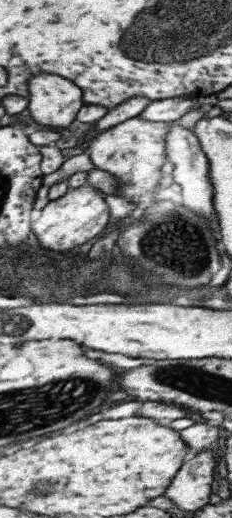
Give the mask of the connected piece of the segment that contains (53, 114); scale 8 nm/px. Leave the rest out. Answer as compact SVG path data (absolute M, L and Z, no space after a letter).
M37 72L28 79L28 113L41 125L68 127L85 105L82 89L57 74Z

